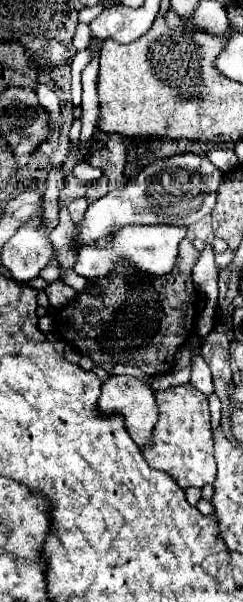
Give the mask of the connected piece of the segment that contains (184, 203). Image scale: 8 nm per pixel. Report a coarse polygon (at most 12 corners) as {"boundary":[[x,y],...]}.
{"boundary":[[208,157],[156,159],[88,205],[74,245],[126,225],[192,225],[224,181]]}

